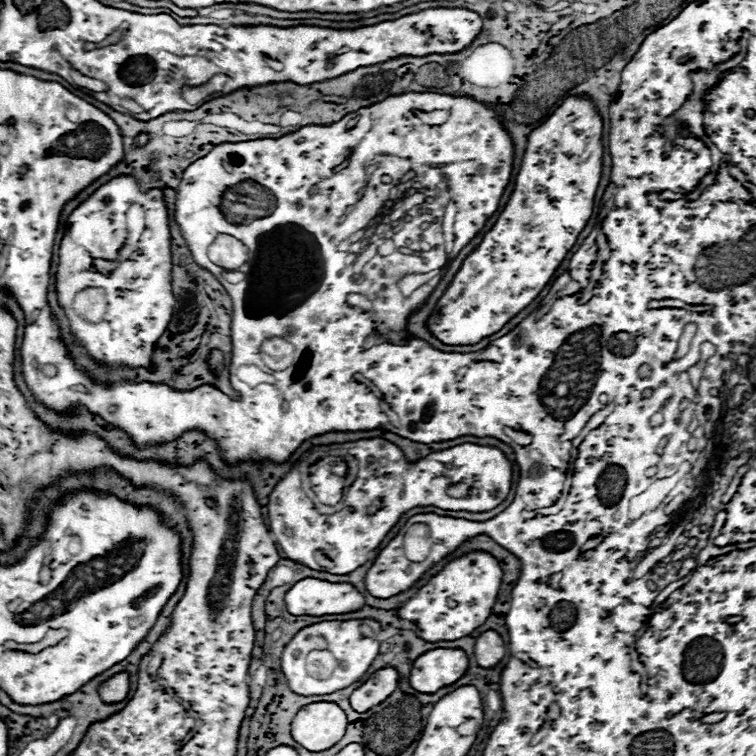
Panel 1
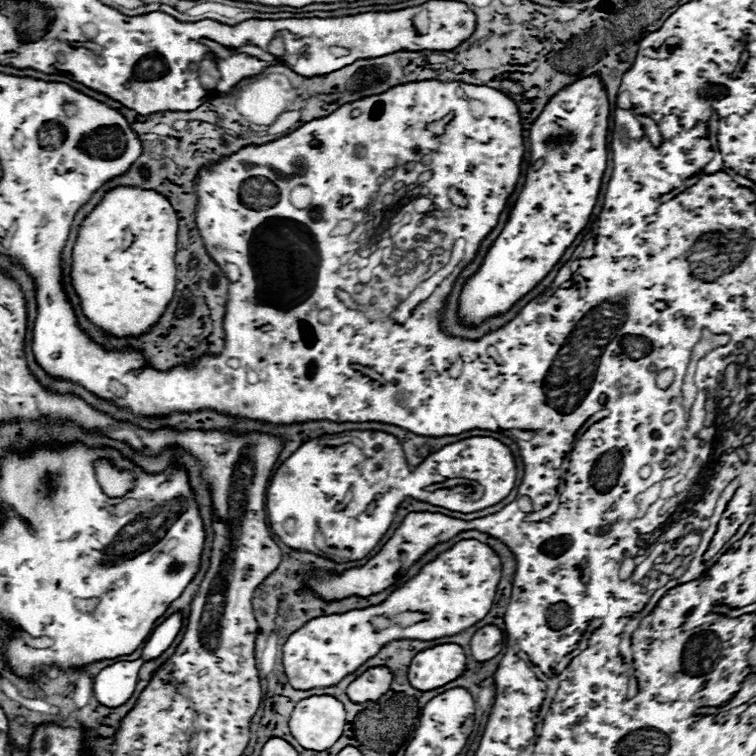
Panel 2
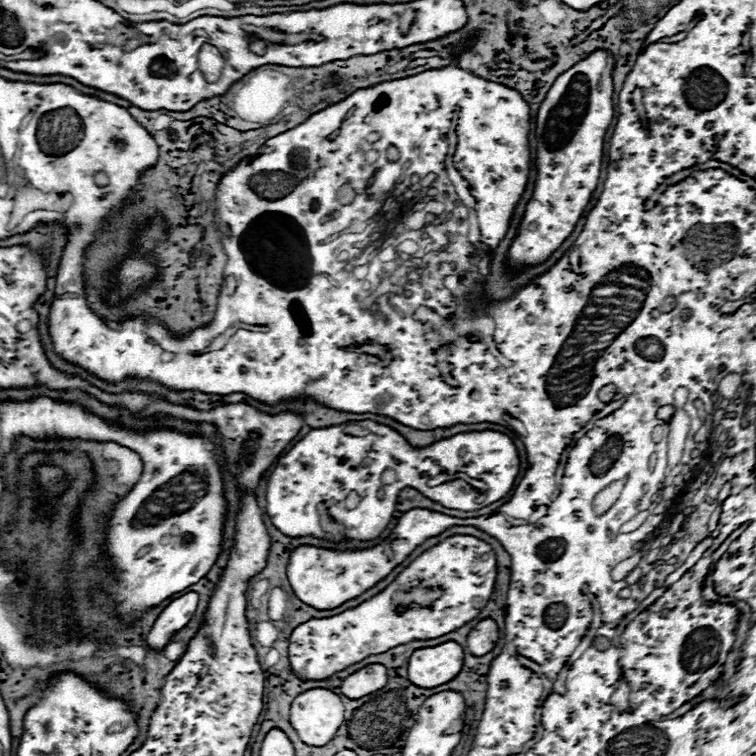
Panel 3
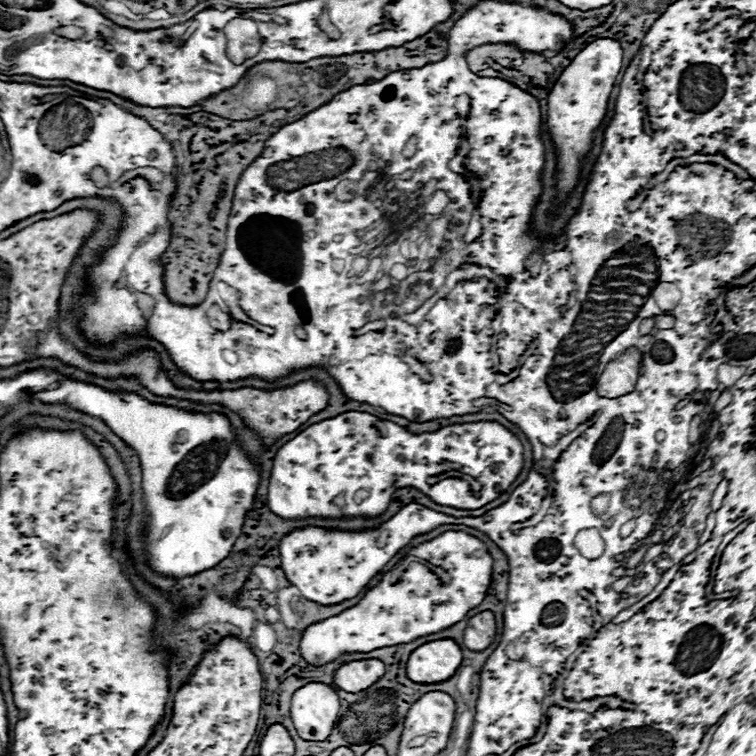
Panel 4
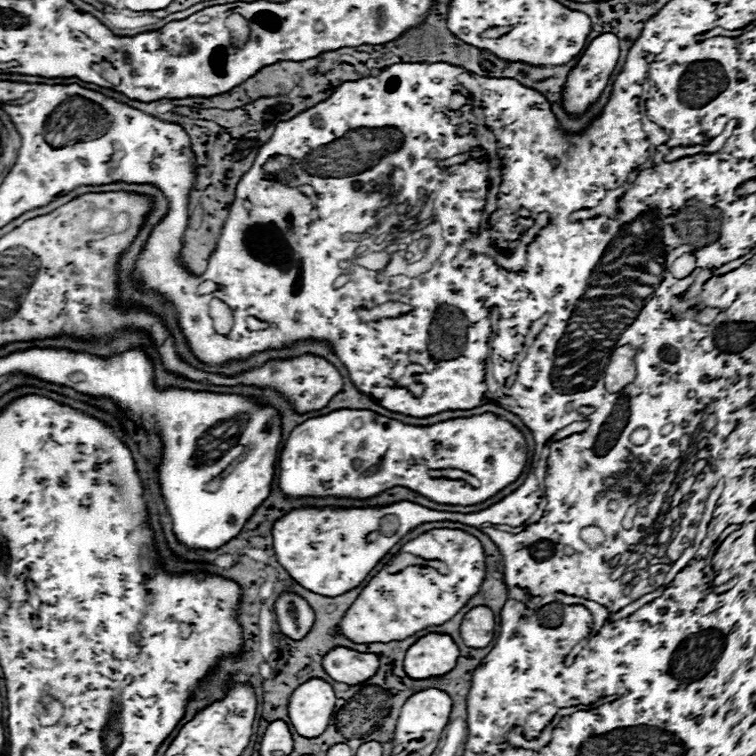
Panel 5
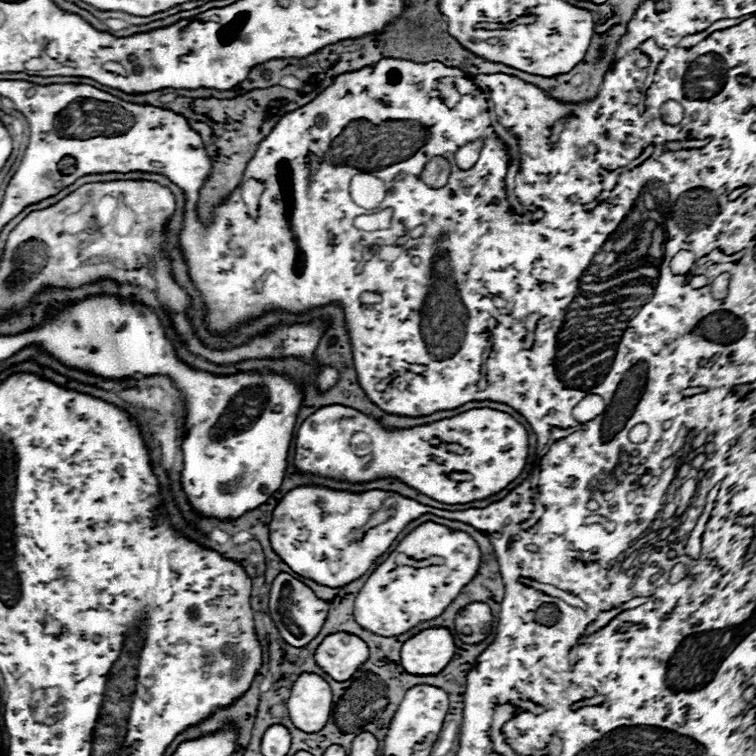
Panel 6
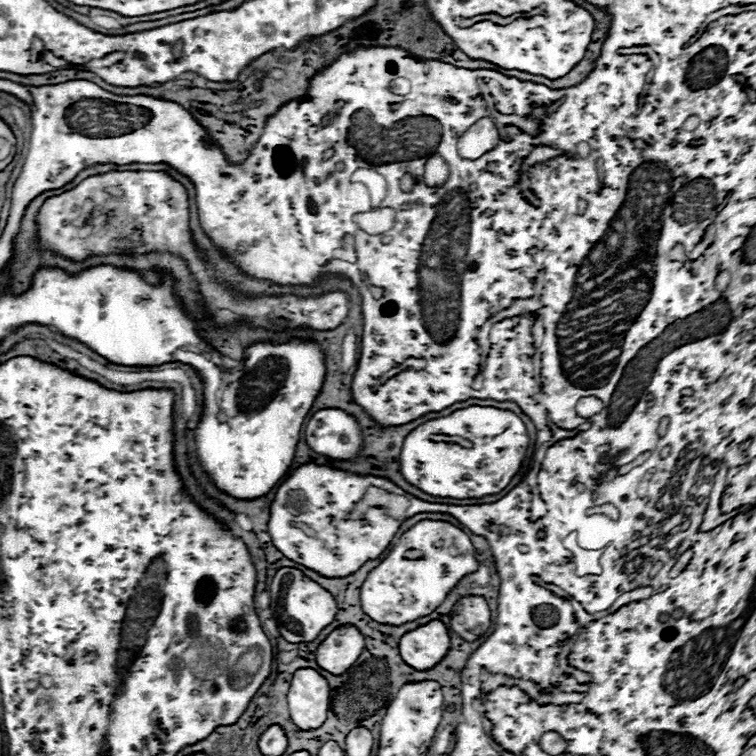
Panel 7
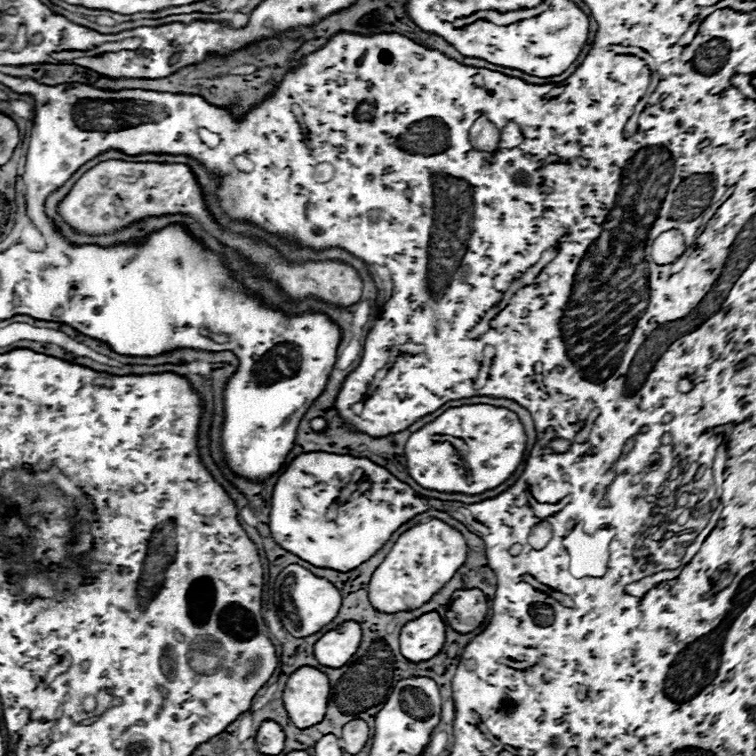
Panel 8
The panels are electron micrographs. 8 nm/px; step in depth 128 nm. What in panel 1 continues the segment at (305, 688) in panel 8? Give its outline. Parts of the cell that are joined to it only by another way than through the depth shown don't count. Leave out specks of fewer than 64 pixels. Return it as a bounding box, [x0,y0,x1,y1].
[292,702,346,752]

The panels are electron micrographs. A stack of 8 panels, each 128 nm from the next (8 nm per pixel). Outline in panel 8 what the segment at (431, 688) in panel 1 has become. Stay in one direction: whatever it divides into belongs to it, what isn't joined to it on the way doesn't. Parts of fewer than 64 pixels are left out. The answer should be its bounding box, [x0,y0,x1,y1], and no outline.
[400,612,446,662]

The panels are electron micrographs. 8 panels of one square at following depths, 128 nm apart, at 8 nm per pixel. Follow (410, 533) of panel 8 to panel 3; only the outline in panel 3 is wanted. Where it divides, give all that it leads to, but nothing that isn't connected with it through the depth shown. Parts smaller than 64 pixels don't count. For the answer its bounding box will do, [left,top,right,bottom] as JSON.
[288,535,498,680]

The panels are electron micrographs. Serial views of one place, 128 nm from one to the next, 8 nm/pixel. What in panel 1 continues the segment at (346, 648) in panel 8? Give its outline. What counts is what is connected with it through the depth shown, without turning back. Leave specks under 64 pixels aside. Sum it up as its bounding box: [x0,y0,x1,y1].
[350,668,398,712]

